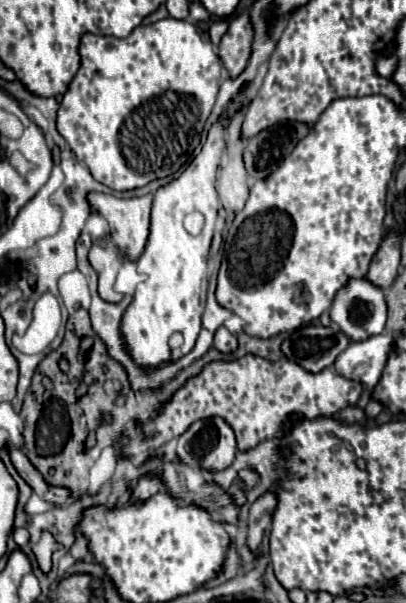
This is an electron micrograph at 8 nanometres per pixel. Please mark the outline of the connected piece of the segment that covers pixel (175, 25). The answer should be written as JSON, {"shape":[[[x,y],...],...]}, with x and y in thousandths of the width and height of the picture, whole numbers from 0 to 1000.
{"shape":[[[406,30],[406,33],[392,33],[392,36],[367,40],[367,43],[337,43],[313,63],[268,63],[268,60],[209,56],[200,63],[195,90],[200,90],[200,113],[185,123],[185,129],[175,133],[170,149],[160,153],[155,169],[145,176],[145,189],[140,189],[140,216],[165,232],[170,245],[185,252],[190,265],[214,272],[214,279],[224,282],[234,299],[264,305],[268,312],[278,312],[288,318],[362,308],[367,302],[377,302],[387,295],[411,295],[411,292],[431,289],[436,282],[446,282],[466,269],[466,262],[475,259],[475,249],[490,242],[495,219],[505,212],[505,202],[510,202],[510,196],[520,189],[520,179],[530,172],[530,159],[534,159],[534,149],[539,149],[544,103],[539,103],[539,93],[525,83],[525,73],[520,73],[515,60],[505,53],[495,53],[480,40],[466,40],[461,33]]]}

